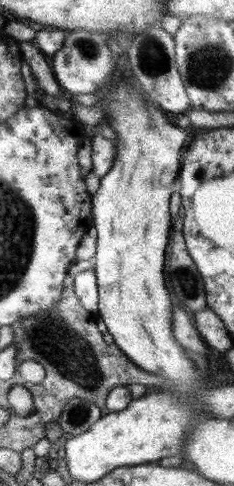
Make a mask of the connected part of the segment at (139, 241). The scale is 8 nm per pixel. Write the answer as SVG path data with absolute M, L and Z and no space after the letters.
M123 78L120 83L103 95L98 101L104 109L104 117L116 133L113 140L115 160L107 174L100 178L100 186L92 195L92 226L97 230L97 247L93 258L93 271L98 285L98 313L108 332L114 337L114 344L137 366L149 374L160 375L166 379L164 389L175 392L178 398L187 398L196 394L199 388L213 385L200 383L192 361L186 356L182 345L172 332L171 297L165 286L165 247L171 234L171 213L169 199L175 190L175 181L181 169L182 152L185 147L185 135L177 125L165 117L169 115L158 104L143 98L142 87L133 87Z

